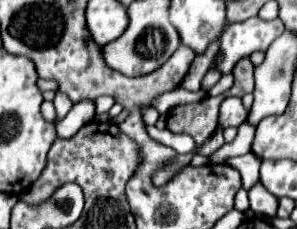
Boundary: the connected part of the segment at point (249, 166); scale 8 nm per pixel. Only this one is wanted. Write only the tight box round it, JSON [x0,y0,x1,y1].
[227,154,261,190]

